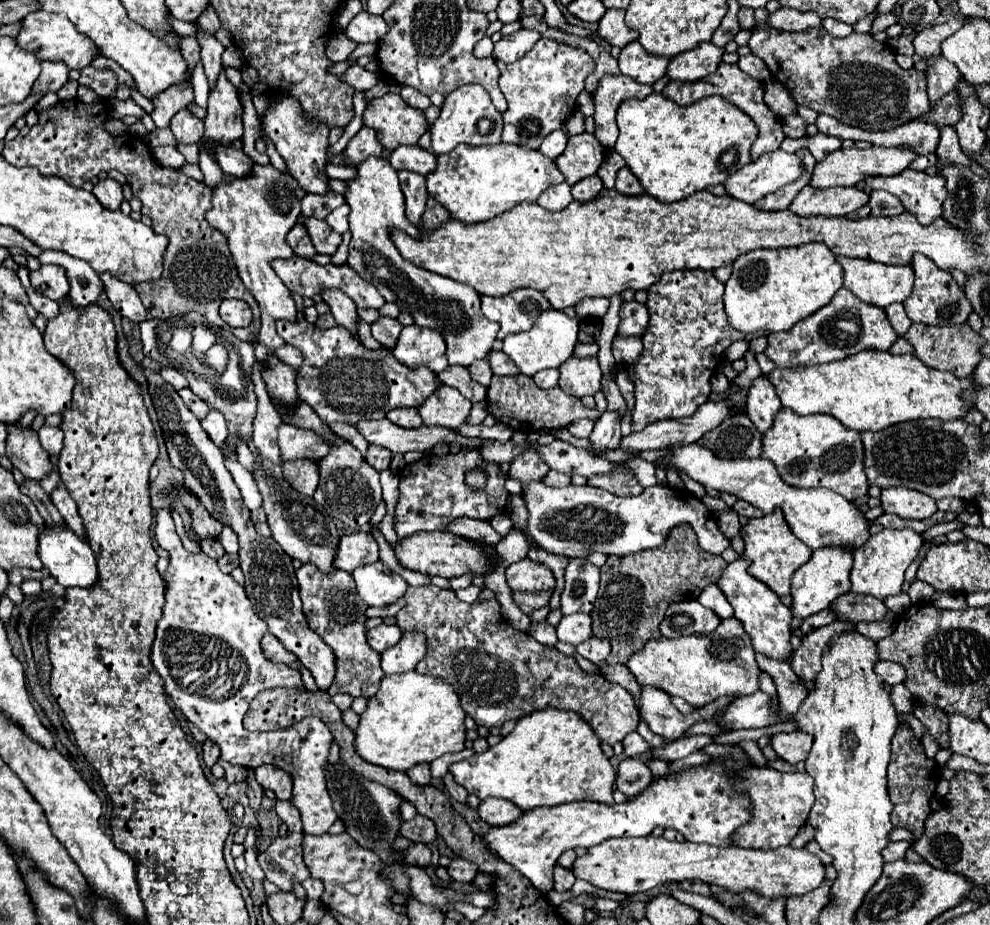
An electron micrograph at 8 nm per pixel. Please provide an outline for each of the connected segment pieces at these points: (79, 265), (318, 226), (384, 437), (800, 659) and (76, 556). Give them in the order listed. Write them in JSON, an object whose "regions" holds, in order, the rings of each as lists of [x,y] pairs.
{"regions":[[[[43,252],[39,260],[41,264],[59,264],[67,270],[71,284],[69,300],[73,302],[73,308],[93,304],[103,292],[97,272],[93,272],[93,268],[89,268],[89,264],[85,264],[83,260],[71,260],[71,256],[65,256],[63,252]]],[[[307,218],[305,228],[313,240],[317,254],[329,254],[329,256],[335,254],[337,246],[341,244],[341,234],[337,234],[333,228],[329,228],[329,224],[325,220]]],[[[387,418],[361,420],[355,424],[355,428],[369,444],[379,444],[379,446],[391,450],[393,454],[405,454],[409,450],[423,452],[423,450],[433,448],[439,440],[461,442],[461,446],[471,446],[475,442],[481,442],[481,438],[463,438],[449,428],[421,426],[421,428],[407,430],[407,428],[401,428],[393,422],[389,422]]],[[[831,622],[827,626],[821,626],[807,636],[803,636],[799,650],[791,656],[791,668],[797,676],[805,680],[813,680],[817,672],[821,672],[821,652],[833,638],[833,634],[841,634],[847,630],[855,630],[855,624],[849,622]]],[[[67,524],[61,526],[45,526],[39,534],[39,558],[49,568],[51,576],[63,586],[81,586],[89,588],[97,582],[97,562],[95,554],[85,540],[81,540]]]]}

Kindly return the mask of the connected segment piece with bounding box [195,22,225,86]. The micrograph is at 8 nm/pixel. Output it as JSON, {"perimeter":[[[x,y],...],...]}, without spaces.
{"perimeter":[[[195,22],[195,26],[197,26],[195,38],[197,38],[199,46],[201,46],[201,60],[205,64],[205,74],[207,74],[209,86],[213,86],[215,80],[217,80],[217,76],[219,76],[219,72],[223,70],[223,66],[221,66],[221,54],[223,54],[225,48],[223,48],[223,44],[215,36],[203,32],[197,22]]]}

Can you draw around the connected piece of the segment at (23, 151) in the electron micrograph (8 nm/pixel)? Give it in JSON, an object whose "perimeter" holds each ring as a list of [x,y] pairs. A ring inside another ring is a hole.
{"perimeter":[[[77,98],[57,102],[55,106],[39,112],[39,122],[29,130],[27,136],[17,136],[15,140],[5,142],[3,156],[13,166],[33,166],[45,176],[59,176],[75,188],[81,188],[99,172],[119,170],[127,178],[133,196],[141,200],[141,214],[147,214],[153,220],[153,232],[163,234],[169,240],[169,246],[163,254],[161,278],[155,282],[135,284],[135,290],[149,316],[165,320],[197,310],[211,324],[233,332],[239,340],[255,342],[259,336],[261,320],[257,316],[253,294],[243,286],[237,274],[225,234],[211,228],[205,220],[205,212],[211,204],[211,188],[195,182],[177,168],[159,166],[151,156],[149,146],[141,138],[133,140],[133,136],[127,134],[107,134],[105,120],[107,106],[103,100],[93,104],[85,104]],[[225,298],[239,298],[251,306],[253,320],[247,328],[229,328],[221,320],[219,306]]]}

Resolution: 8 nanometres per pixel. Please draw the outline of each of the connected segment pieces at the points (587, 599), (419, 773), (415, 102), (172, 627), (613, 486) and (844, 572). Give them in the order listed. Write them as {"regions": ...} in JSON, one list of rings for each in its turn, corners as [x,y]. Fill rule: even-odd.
{"regions":[[[[573,558],[567,562],[565,588],[561,594],[561,612],[591,612],[599,592],[599,568],[587,558]]],[[[417,764],[413,768],[409,768],[409,772],[405,772],[413,784],[419,784],[419,786],[425,786],[431,782],[431,776],[429,776],[429,764]]],[[[403,86],[401,92],[399,92],[399,96],[401,96],[409,106],[419,108],[419,110],[427,110],[427,108],[431,106],[431,100],[429,100],[425,94],[421,94],[419,90],[411,88],[411,86]]],[[[161,506],[155,514],[155,540],[157,544],[169,552],[169,566],[163,576],[165,580],[165,606],[163,618],[157,624],[157,636],[153,642],[151,662],[159,676],[165,682],[165,692],[173,700],[173,704],[185,714],[185,718],[195,724],[207,738],[215,740],[221,748],[221,758],[231,764],[239,764],[245,768],[259,768],[263,764],[281,768],[293,778],[293,806],[301,814],[303,834],[321,836],[337,820],[337,814],[331,806],[329,794],[325,792],[325,760],[329,754],[329,746],[333,736],[321,720],[315,716],[307,716],[291,726],[275,732],[249,732],[243,726],[243,716],[249,708],[249,702],[257,692],[273,688],[273,686],[301,686],[301,674],[285,664],[269,662],[261,652],[261,636],[267,632],[267,624],[253,612],[251,602],[247,600],[245,590],[229,576],[223,574],[217,566],[217,560],[209,558],[203,552],[187,552],[175,534],[175,524],[169,512],[169,506]]],[[[617,468],[605,476],[591,476],[591,480],[587,480],[587,486],[603,488],[615,496],[637,496],[643,492],[635,474],[629,470],[625,472],[623,468]]],[[[821,548],[813,552],[811,560],[805,562],[801,568],[795,570],[791,578],[791,614],[793,618],[807,618],[811,614],[817,614],[825,608],[829,608],[831,600],[851,590],[849,572],[853,564],[853,554],[847,548]]]]}

